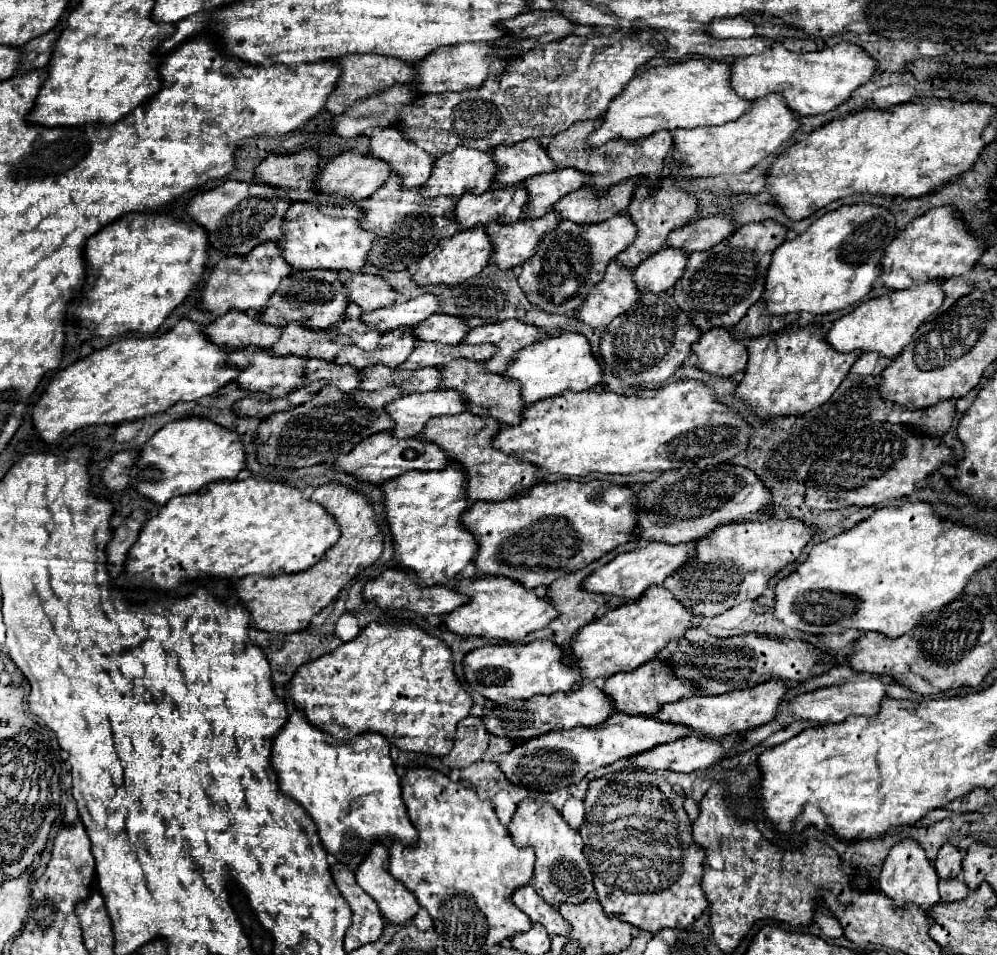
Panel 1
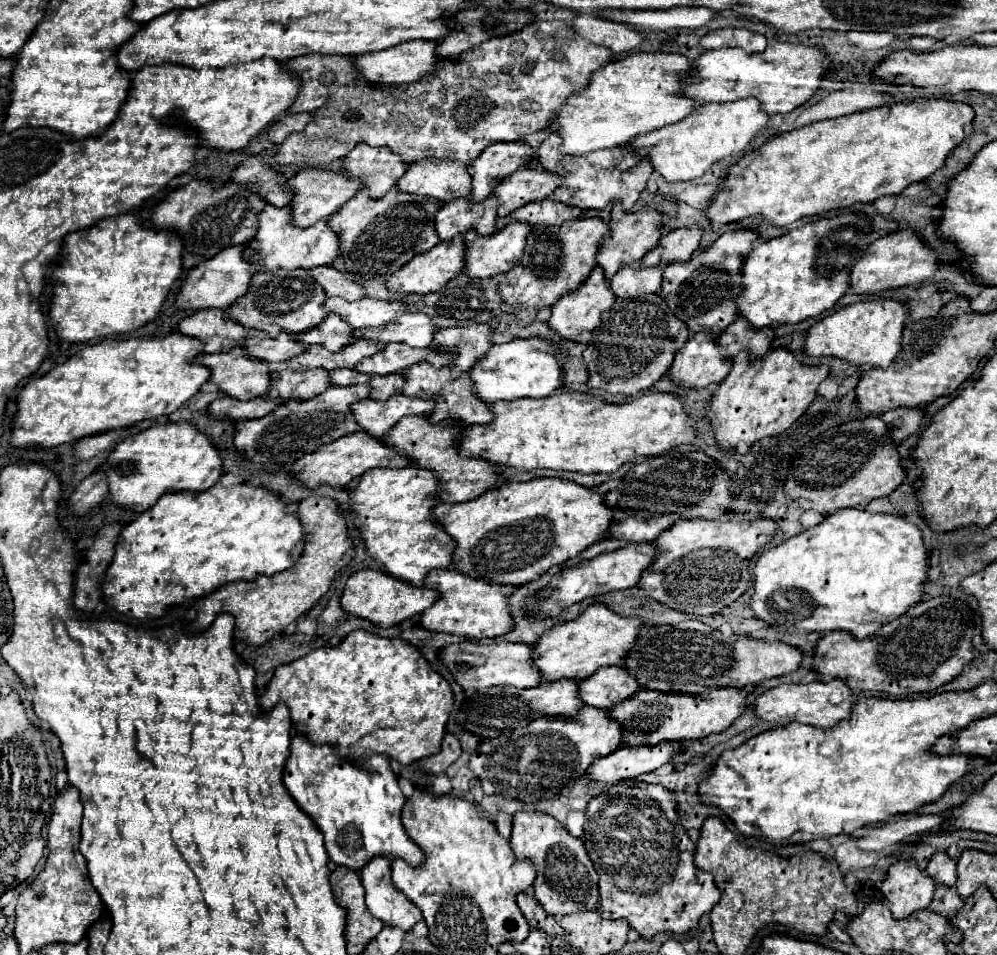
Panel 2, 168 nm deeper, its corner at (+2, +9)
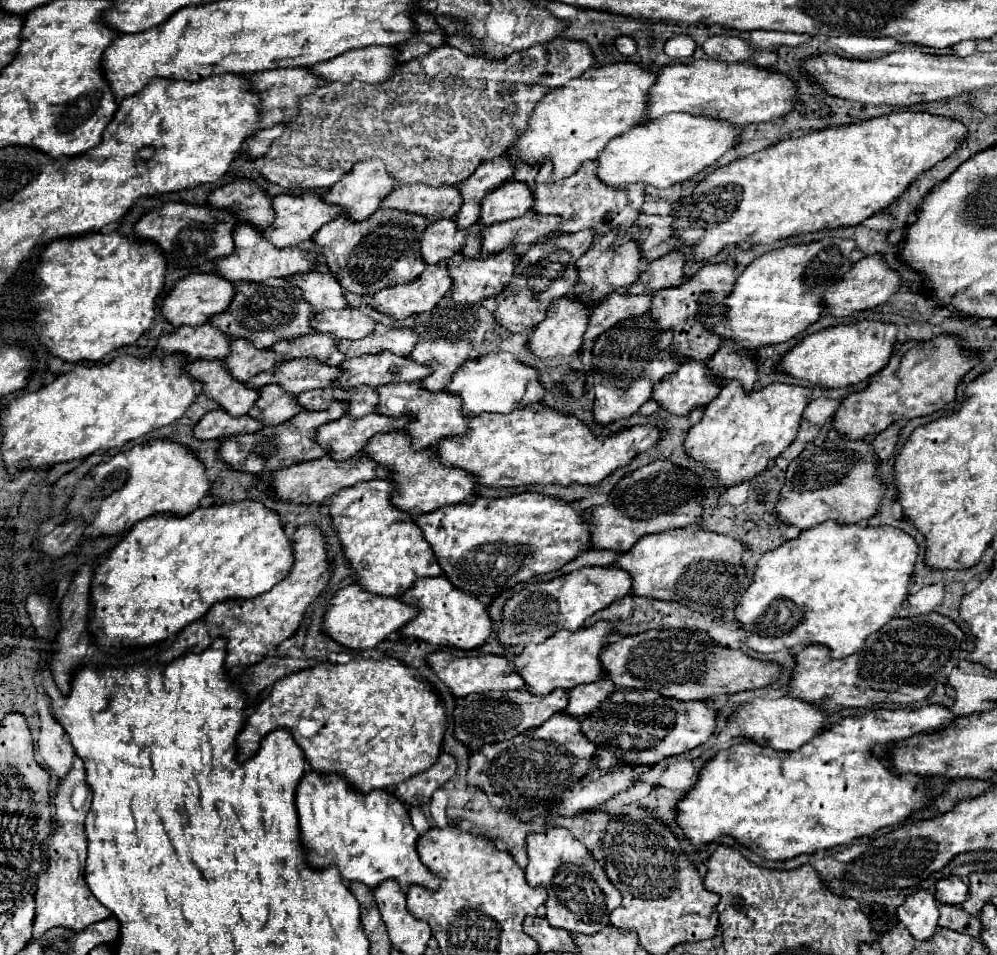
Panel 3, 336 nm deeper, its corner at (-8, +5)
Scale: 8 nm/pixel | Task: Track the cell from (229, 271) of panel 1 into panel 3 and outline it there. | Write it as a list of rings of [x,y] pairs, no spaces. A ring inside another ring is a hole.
[[[186,274],[182,280],[178,280],[172,288],[172,292],[160,302],[162,316],[174,326],[198,326],[204,324],[210,316],[226,310],[234,296],[234,284],[220,278],[218,274]]]

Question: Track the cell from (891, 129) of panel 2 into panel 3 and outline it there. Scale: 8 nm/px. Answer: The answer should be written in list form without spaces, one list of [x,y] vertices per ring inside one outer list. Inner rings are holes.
[[[892,112],[858,124],[830,126],[804,136],[790,136],[766,150],[720,166],[700,180],[692,194],[680,198],[678,208],[674,208],[672,236],[692,246],[694,260],[700,262],[716,256],[726,246],[748,248],[824,228],[856,226],[888,208],[902,192],[906,192],[918,174],[950,156],[964,136],[966,128],[960,122],[924,112]]]

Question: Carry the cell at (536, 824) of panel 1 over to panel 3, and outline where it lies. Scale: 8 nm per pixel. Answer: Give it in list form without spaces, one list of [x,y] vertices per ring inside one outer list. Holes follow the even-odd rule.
[[[552,828],[544,834],[528,836],[528,868],[526,880],[530,886],[542,886],[548,890],[546,900],[546,920],[552,926],[564,928],[576,934],[594,934],[600,928],[610,924],[608,916],[618,904],[622,896],[610,884],[604,868],[598,860],[594,860],[592,852],[578,842],[570,830]],[[558,876],[558,880],[554,880]]]

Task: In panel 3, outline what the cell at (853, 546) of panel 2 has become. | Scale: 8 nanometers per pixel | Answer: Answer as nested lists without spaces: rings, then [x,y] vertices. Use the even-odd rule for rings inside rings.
[[[828,520],[826,524],[800,532],[798,538],[780,544],[776,550],[766,552],[756,562],[752,584],[746,588],[742,600],[734,608],[734,618],[746,632],[744,644],[762,654],[786,648],[792,650],[804,642],[826,646],[830,650],[830,658],[854,654],[870,634],[888,624],[902,608],[916,556],[918,544],[914,538],[892,526],[840,526]]]

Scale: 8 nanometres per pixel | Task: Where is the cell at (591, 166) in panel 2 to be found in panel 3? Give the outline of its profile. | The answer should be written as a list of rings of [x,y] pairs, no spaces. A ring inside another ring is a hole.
[[[546,162],[536,176],[532,196],[534,196],[534,206],[532,210],[536,214],[556,214],[562,218],[562,232],[574,234],[578,230],[592,230],[596,238],[604,236],[610,230],[618,230],[618,238],[614,244],[620,244],[628,238],[628,228],[634,224],[634,220],[640,214],[642,202],[644,202],[644,186],[622,186],[622,188],[610,188],[604,186],[598,176],[596,176],[596,164],[586,162],[580,166],[580,170],[564,180],[558,180],[554,184],[546,184],[552,174],[552,164]]]

